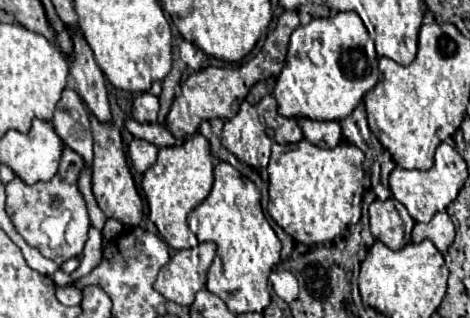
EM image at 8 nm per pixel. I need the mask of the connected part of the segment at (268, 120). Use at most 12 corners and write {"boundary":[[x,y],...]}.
{"boundary":[[272,94],[242,102],[222,146],[242,164],[268,166],[272,144],[296,144],[296,118]]}

